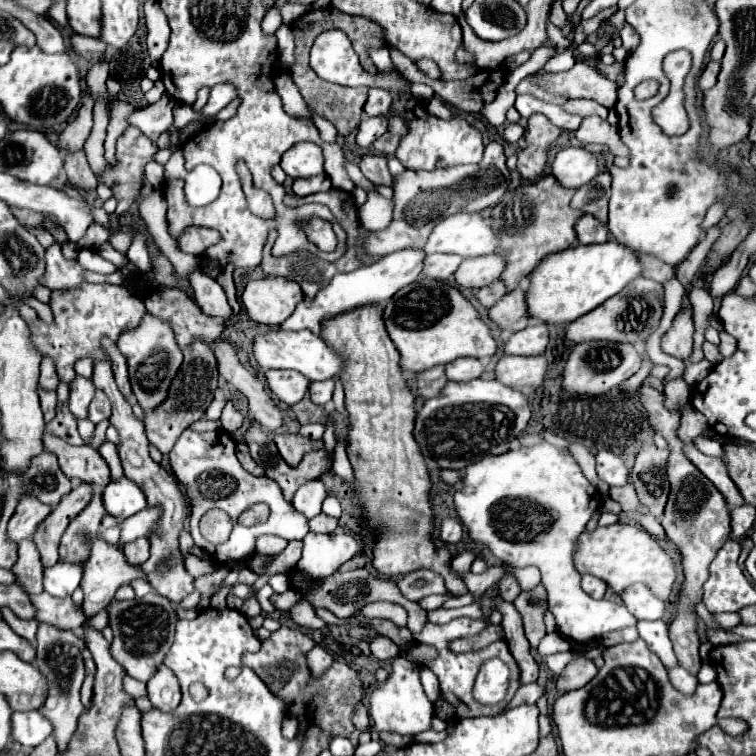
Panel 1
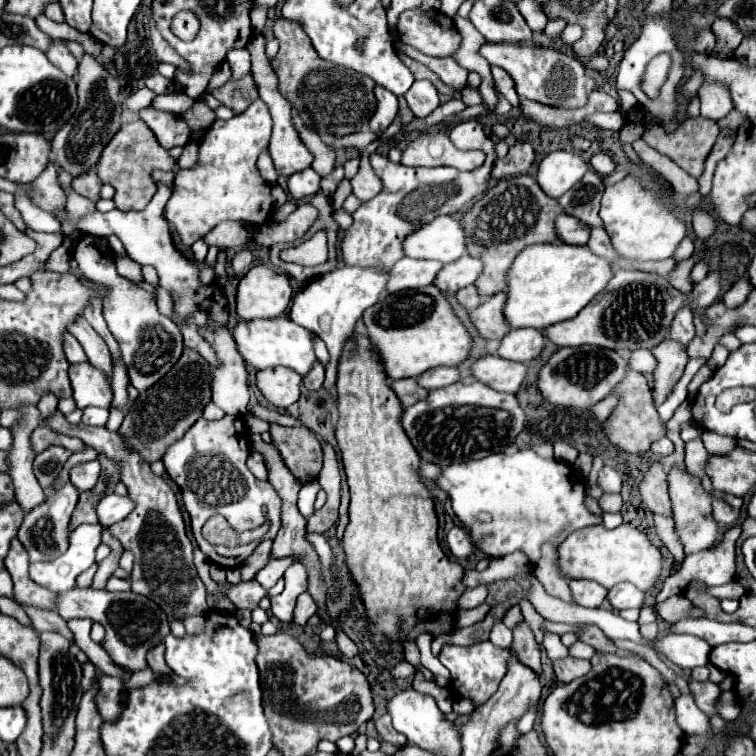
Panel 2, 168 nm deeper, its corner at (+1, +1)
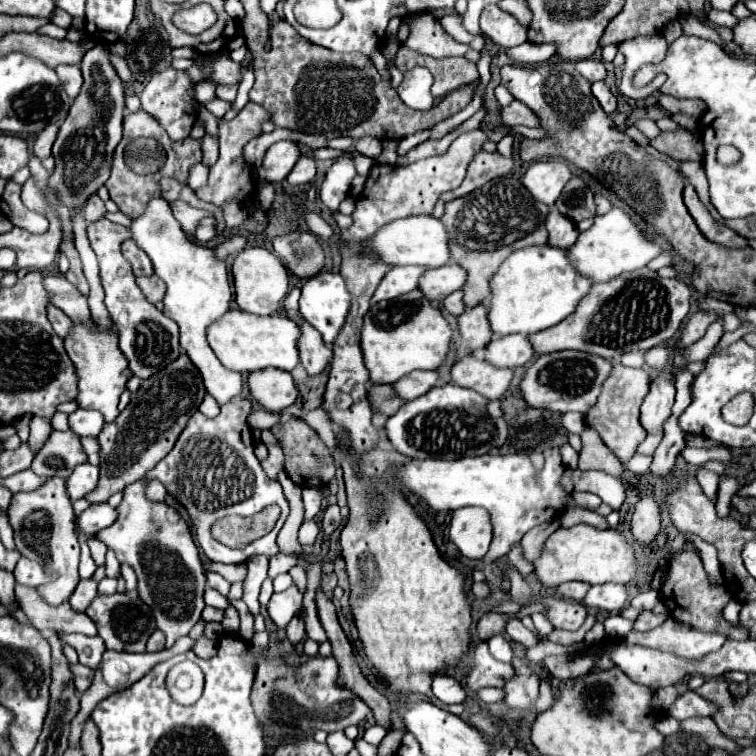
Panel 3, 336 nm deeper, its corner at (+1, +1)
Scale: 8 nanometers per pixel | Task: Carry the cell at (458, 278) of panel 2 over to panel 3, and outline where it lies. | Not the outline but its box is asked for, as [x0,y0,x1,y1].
[419,263,465,301]

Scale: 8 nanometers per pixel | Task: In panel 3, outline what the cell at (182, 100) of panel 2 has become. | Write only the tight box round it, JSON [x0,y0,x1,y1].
[195,80,216,105]

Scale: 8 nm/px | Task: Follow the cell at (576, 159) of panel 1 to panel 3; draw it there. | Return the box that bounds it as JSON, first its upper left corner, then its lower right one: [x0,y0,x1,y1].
[523,159,573,205]

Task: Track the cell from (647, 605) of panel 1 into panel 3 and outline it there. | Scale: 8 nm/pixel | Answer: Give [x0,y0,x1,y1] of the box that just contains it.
[583,583,629,611]

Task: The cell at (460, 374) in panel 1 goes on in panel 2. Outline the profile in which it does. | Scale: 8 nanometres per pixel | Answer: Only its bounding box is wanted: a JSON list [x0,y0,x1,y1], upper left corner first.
[417,367,459,391]

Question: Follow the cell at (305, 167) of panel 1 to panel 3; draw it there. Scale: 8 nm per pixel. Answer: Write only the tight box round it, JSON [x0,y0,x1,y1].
[257,141,301,181]

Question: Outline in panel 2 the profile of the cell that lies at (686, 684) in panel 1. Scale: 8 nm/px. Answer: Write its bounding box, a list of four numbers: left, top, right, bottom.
[675,695,711,735]

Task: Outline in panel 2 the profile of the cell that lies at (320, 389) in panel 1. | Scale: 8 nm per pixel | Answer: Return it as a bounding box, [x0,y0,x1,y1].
[303,361,325,391]

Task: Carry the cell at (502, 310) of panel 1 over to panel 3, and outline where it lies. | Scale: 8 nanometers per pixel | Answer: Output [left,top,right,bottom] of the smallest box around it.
[457,303,493,359]

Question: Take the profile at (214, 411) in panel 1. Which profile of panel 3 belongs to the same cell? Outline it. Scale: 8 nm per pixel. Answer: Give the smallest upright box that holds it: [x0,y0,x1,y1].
[127,199,243,405]

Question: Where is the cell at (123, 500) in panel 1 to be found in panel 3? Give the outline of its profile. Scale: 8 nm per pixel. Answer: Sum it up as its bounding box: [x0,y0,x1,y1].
[77,503,117,533]

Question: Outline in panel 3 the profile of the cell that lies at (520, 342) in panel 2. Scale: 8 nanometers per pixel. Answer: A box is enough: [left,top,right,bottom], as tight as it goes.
[485,335,533,369]

